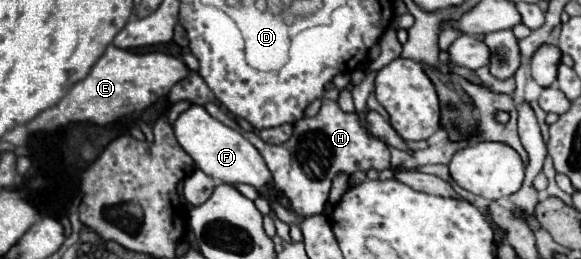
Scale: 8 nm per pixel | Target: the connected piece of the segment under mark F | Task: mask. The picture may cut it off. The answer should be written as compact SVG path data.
M190 106L186 112L182 112L174 122L174 134L178 144L194 160L196 168L200 168L210 178L226 184L244 182L244 184L252 184L258 190L262 190L270 182L270 172L258 150L240 132L212 118L204 106Z

